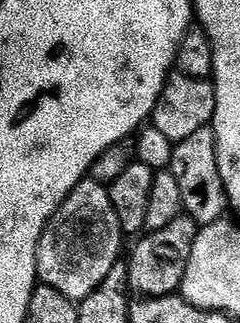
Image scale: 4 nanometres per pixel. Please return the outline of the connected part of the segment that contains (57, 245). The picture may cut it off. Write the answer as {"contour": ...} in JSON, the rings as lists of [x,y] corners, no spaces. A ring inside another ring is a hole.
{"contour":[[[85,178],[65,198],[63,205],[51,215],[51,221],[39,239],[35,255],[38,279],[46,287],[57,290],[72,302],[84,300],[113,270],[119,252],[120,226],[104,185]]]}

